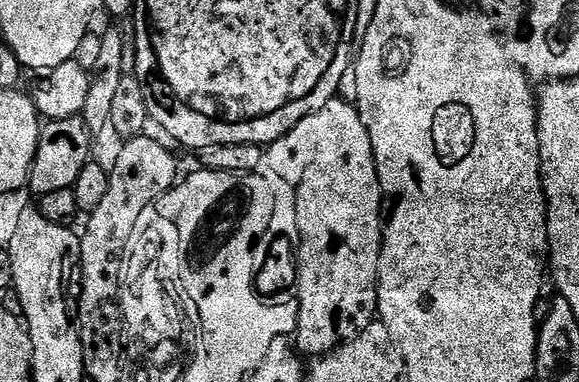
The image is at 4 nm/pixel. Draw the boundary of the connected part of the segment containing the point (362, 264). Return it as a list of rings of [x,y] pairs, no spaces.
[[[334,99],[304,117],[290,133],[268,146],[267,169],[274,177],[285,173],[285,177],[297,185],[301,229],[305,229],[305,265],[302,265],[297,304],[296,352],[309,359],[320,359],[342,341],[362,333],[378,316],[377,272],[381,258],[383,198],[369,132],[357,114],[356,104]]]

